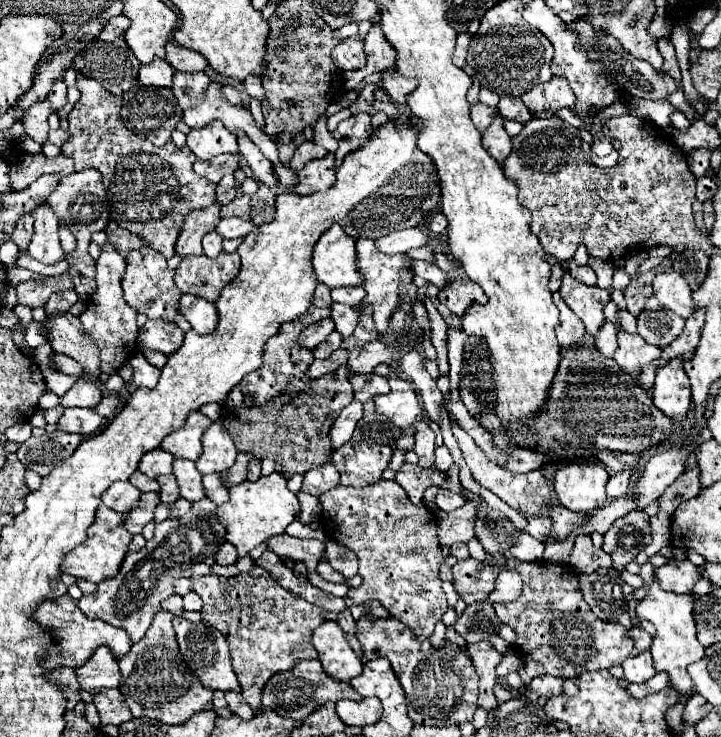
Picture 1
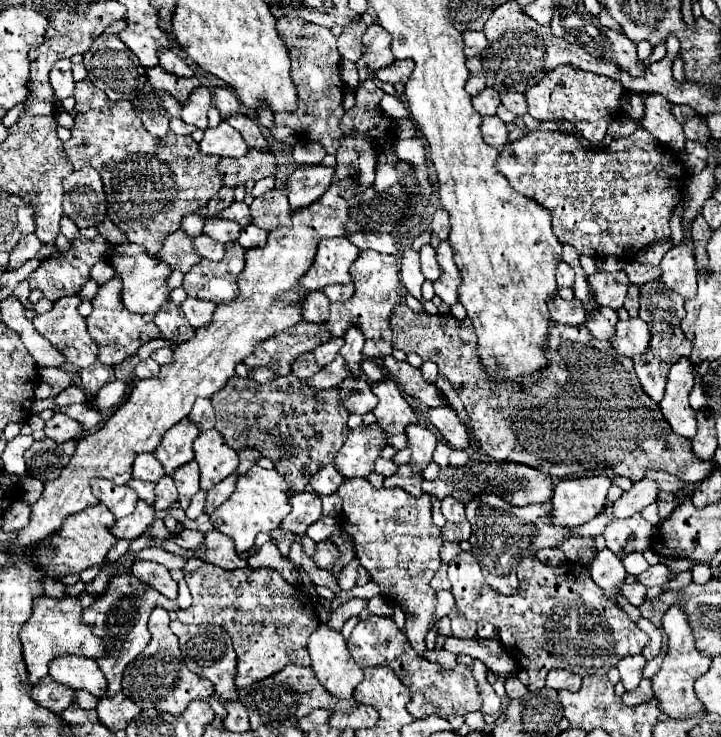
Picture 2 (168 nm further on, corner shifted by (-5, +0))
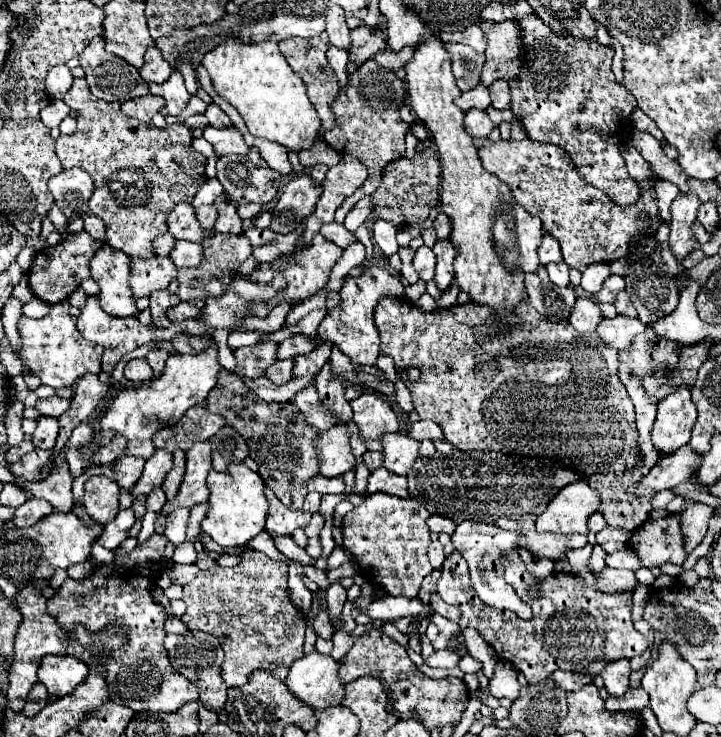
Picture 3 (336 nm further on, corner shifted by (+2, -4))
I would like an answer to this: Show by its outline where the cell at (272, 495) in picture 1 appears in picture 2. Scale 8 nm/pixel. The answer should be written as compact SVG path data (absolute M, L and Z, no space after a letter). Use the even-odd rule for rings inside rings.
M252 466L246 474L242 474L236 482L234 494L210 514L214 530L232 538L236 544L236 552L244 554L252 548L256 534L272 532L280 528L280 522L288 514L288 484L276 470L264 470L260 466Z

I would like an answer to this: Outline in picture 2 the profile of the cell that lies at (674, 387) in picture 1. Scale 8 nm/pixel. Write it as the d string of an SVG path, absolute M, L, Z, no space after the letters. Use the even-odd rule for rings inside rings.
M683 357L670 368L660 410L672 430L684 438L692 438L696 434L696 410L688 402L692 388L694 372L690 368L689 358Z

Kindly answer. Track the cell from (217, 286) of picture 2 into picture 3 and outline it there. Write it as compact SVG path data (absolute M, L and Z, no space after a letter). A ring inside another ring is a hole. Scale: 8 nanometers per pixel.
M213 234L213 238L207 238L201 242L203 247L203 260L197 268L181 268L177 274L179 280L179 298L181 300L207 300L207 298L217 298L225 292L225 288L231 282L233 270L251 256L251 244L247 236L229 236L229 234Z

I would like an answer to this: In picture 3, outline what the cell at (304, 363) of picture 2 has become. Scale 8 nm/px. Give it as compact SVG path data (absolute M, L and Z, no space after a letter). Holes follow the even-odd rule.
M277 360L275 364L269 366L269 370L265 370L265 376L279 386L291 380L291 370L293 370L293 360L281 360L281 362Z

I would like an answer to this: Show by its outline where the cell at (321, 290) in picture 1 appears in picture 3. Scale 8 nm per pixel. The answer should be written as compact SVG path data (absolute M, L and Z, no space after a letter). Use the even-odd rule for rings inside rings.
M295 334L277 346L277 360L295 358L299 354L309 354L311 350L313 350L313 344L309 342L309 336Z

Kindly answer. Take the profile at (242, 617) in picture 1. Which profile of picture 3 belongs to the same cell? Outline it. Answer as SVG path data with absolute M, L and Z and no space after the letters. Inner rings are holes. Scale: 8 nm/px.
M245 552L233 568L213 566L201 572L193 582L183 586L187 612L181 622L187 630L201 630L219 636L225 660L221 678L227 686L243 686L253 670L265 668L285 682L291 664L303 656L303 634L307 628L305 614L289 598L287 564L267 558L261 552Z

